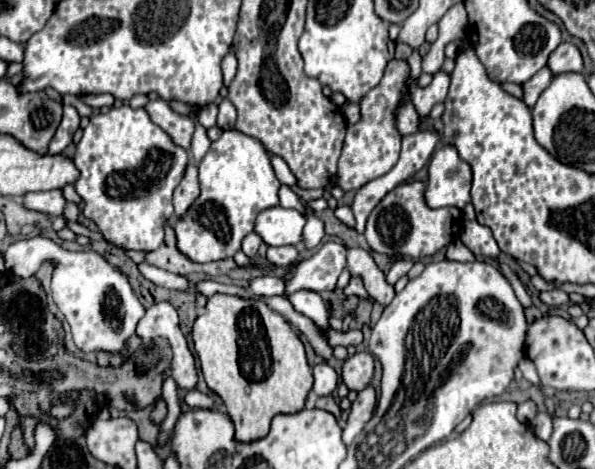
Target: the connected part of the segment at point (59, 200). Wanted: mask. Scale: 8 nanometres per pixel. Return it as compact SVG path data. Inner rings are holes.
M59 189L53 191L39 191L39 193L25 193L21 197L21 205L29 211L41 211L53 217L63 215L63 207L65 207L65 197Z

